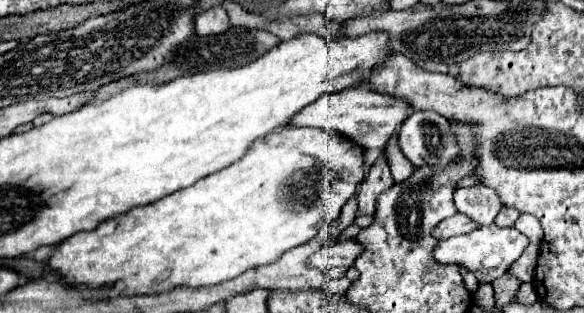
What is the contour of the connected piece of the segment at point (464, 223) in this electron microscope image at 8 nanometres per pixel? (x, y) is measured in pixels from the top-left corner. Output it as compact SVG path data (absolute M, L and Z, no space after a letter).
M454 214L454 216L446 218L444 222L440 222L440 226L436 226L432 232L434 232L436 240L442 240L442 238L448 238L448 236L466 234L466 232L472 232L472 230L474 230L474 222L470 218L464 218L464 214Z

